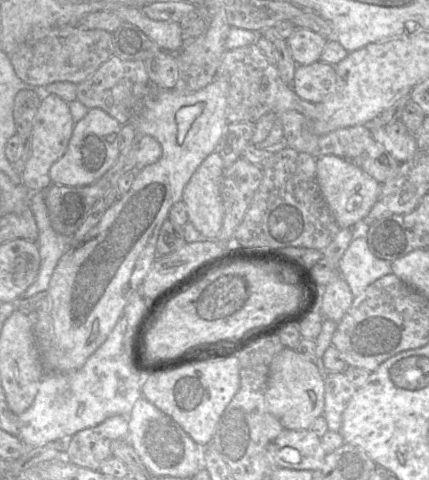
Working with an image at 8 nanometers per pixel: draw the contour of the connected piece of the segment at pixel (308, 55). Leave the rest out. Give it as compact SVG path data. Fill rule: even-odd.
M296 28L286 39L297 65L310 65L320 61L327 39L310 29Z

